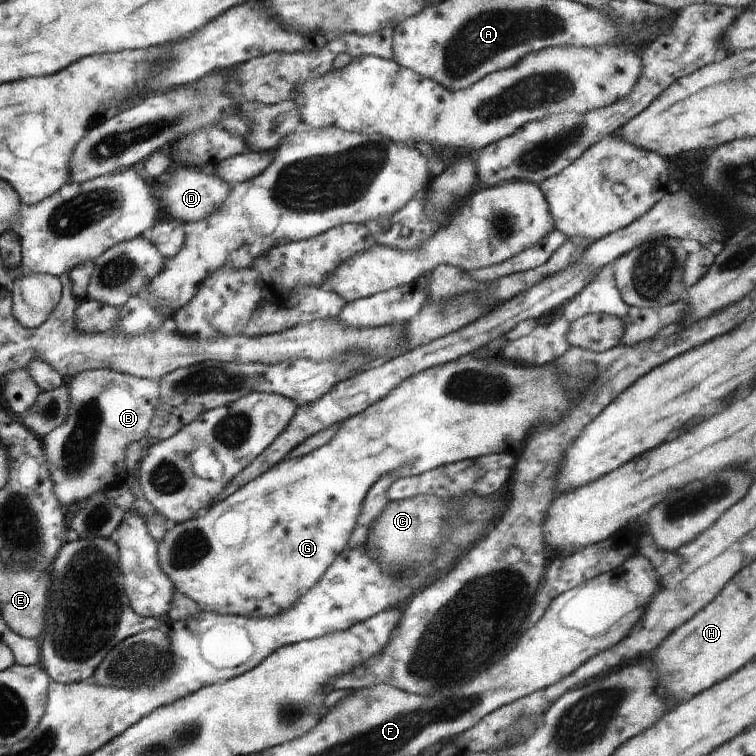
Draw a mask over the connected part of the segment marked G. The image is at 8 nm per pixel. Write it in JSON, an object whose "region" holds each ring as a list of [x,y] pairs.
{"region":[[[471,356],[436,365],[422,372],[410,375],[410,378],[403,380],[395,389],[392,389],[384,398],[369,406],[364,412],[345,420],[336,434],[320,448],[313,450],[310,454],[301,457],[290,457],[282,459],[270,470],[257,476],[254,480],[245,484],[234,494],[223,501],[218,501],[210,506],[204,514],[188,519],[181,523],[170,525],[166,534],[157,543],[159,554],[159,565],[163,573],[173,582],[175,590],[184,596],[191,598],[199,606],[200,610],[219,615],[236,615],[254,618],[272,618],[277,614],[284,613],[303,595],[308,592],[326,572],[326,569],[334,562],[334,559],[344,549],[357,523],[364,497],[370,487],[382,476],[391,474],[393,477],[411,477],[421,475],[436,467],[457,463],[466,459],[475,459],[482,455],[492,453],[508,453],[515,458],[524,457],[524,448],[527,440],[542,423],[553,421],[561,417],[572,398],[569,396],[569,389],[566,389],[562,380],[558,377],[555,369],[548,366],[516,366],[516,362],[506,360],[480,360]]]}

